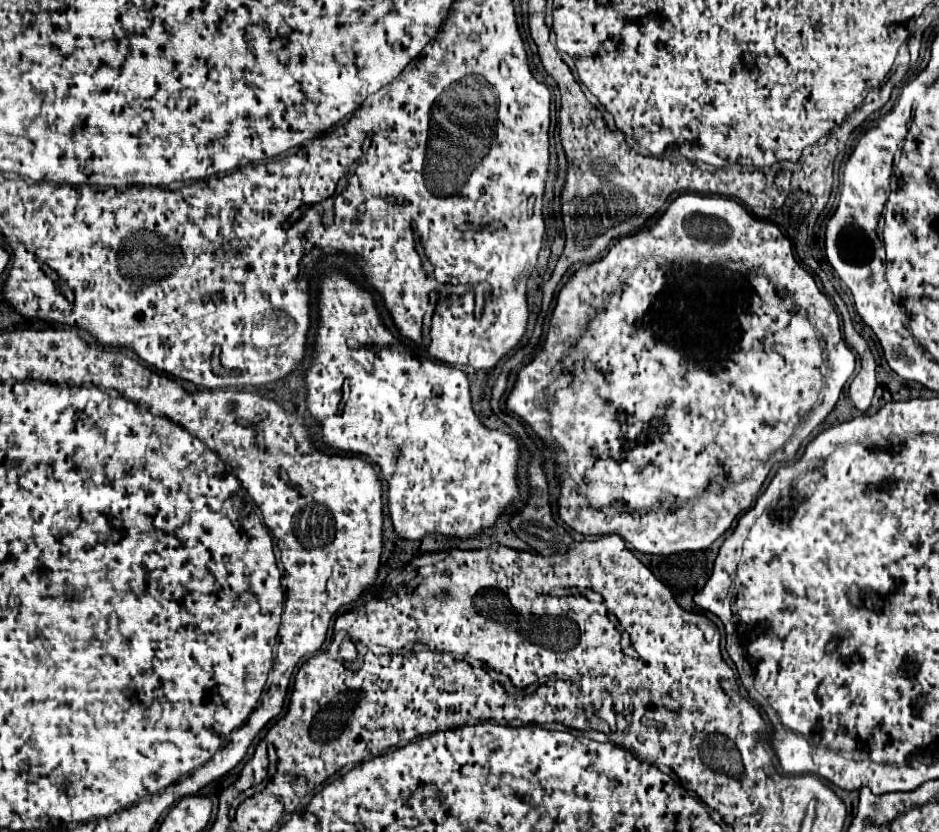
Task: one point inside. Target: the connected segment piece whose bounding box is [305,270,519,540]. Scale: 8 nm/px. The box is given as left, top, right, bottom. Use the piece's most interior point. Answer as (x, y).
(447, 474)

